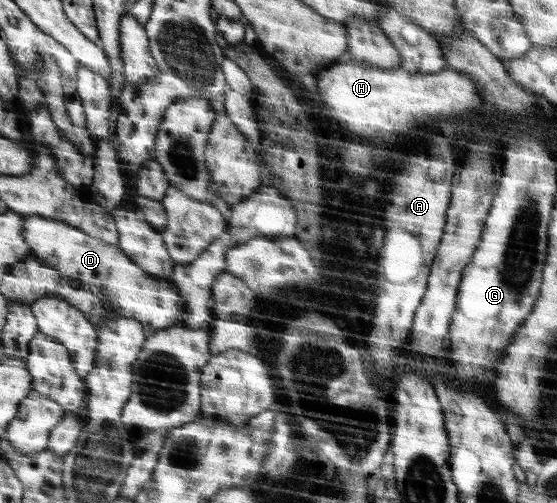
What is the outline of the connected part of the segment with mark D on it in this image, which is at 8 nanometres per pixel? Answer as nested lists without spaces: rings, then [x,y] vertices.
[[[37,215],[24,217],[24,236],[29,244],[31,255],[42,262],[69,275],[75,281],[81,281],[87,289],[99,297],[108,297],[116,304],[121,317],[132,317],[151,331],[167,328],[179,323],[186,317],[184,299],[179,295],[172,276],[153,278],[147,275],[116,244],[105,243],[87,235],[76,227],[55,220],[41,219]]]

